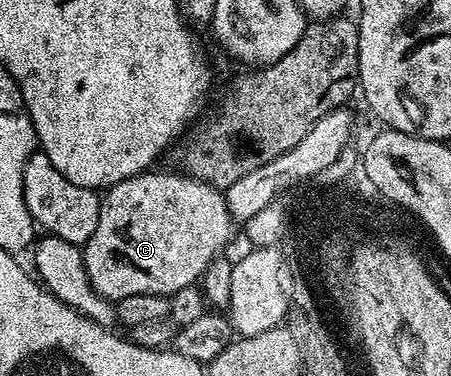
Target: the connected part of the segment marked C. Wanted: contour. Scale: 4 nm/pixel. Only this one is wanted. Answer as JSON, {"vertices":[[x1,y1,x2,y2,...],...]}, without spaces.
{"vertices":[[174,171,175,173,155,172,139,173,137,176,125,179,106,190,105,196,102,198,103,206,101,207,101,215,97,221,97,231,93,231,93,235,87,241,86,245,82,246,85,269,89,271,89,283,93,283,93,287,102,297,108,297,110,301,116,303,129,295,141,295,142,293,145,295,167,297,172,293,181,291,185,287,195,285,202,278,206,268,224,252,223,248,230,243,231,236,234,235,235,228,237,228,237,222,232,217,227,206,227,198,220,190,214,189,213,186,207,185,203,181,198,181,195,177,186,176,179,171]]}

